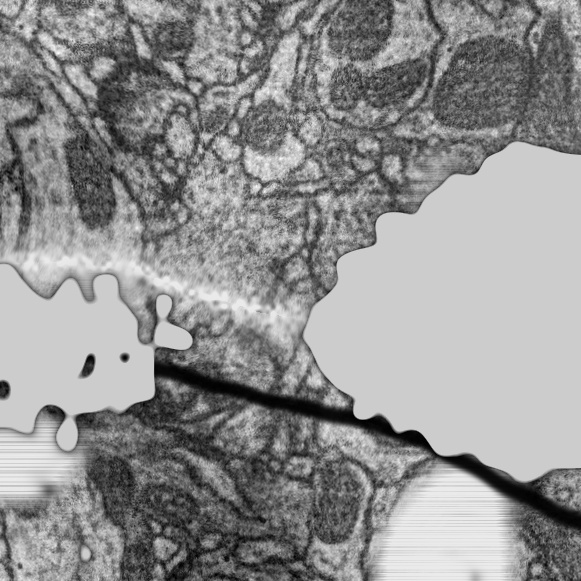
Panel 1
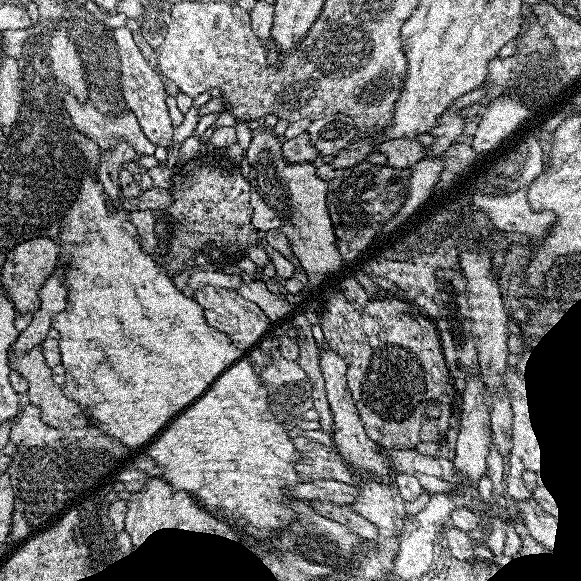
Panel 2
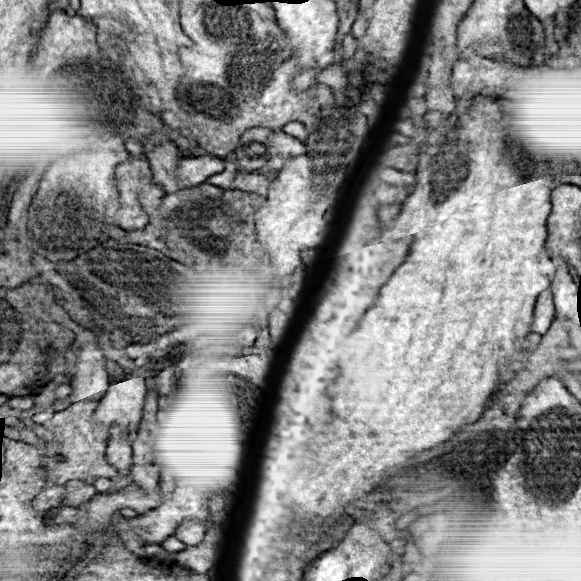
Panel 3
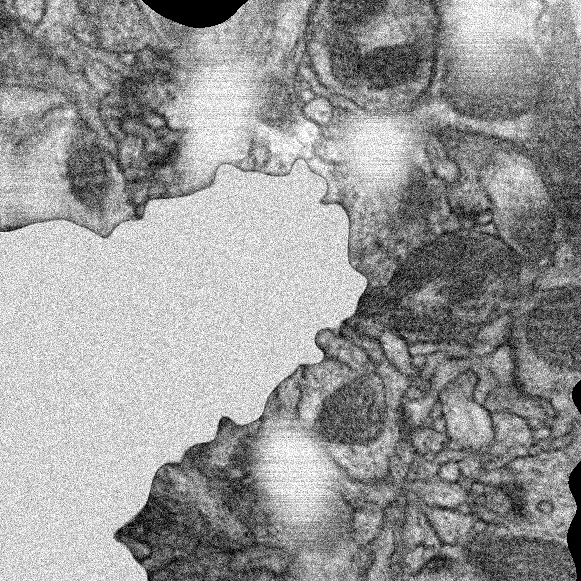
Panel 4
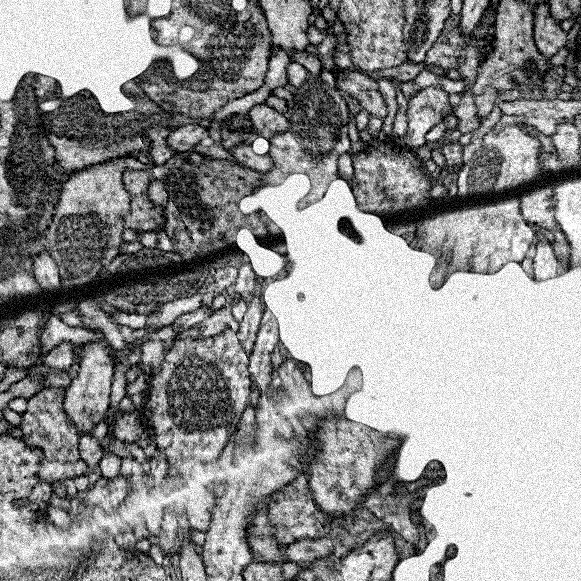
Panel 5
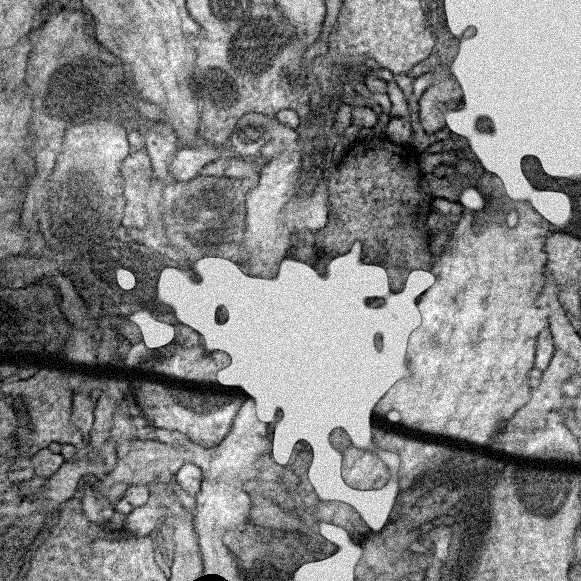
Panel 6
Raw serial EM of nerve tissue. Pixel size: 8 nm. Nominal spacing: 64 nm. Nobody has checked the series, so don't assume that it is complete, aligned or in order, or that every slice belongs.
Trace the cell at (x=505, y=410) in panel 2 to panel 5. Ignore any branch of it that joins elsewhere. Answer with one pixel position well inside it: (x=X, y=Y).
(x=89, y=449)

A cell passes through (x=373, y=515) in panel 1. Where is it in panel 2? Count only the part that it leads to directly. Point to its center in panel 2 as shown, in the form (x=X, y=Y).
(x=408, y=486)

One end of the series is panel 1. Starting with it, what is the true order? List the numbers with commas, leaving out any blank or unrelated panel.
1, 4, 5, 3, 6, 2

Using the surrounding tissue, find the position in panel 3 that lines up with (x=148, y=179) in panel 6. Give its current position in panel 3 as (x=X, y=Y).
(x=147, y=184)

